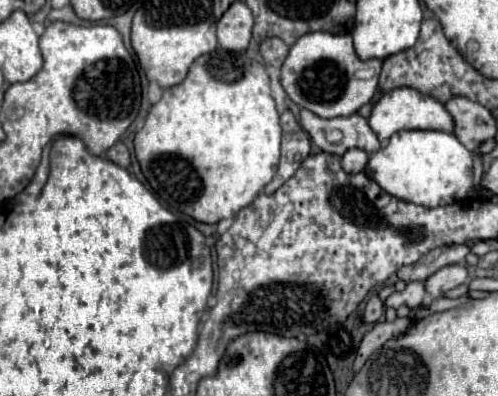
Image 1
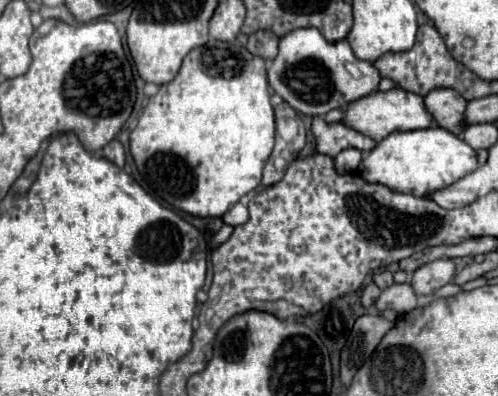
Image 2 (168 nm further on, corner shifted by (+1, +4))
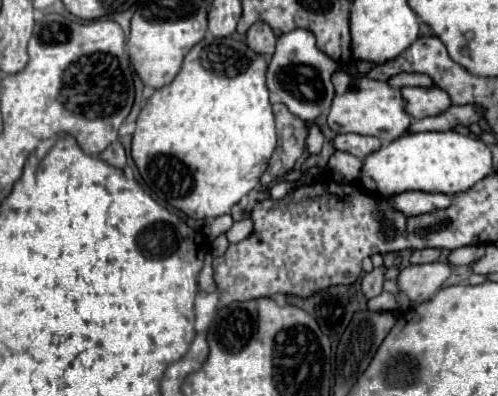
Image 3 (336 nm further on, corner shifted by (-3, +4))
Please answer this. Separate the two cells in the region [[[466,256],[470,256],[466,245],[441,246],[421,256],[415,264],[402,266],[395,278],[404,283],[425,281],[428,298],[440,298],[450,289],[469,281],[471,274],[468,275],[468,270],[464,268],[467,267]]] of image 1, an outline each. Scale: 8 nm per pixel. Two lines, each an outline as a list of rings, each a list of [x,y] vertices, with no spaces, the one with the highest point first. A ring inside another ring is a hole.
[[[466,245],[441,246],[441,248],[421,256],[415,264],[402,266],[398,269],[395,278],[403,280],[404,283],[426,281],[440,268],[454,264],[466,264],[467,261],[464,261],[466,256],[468,258],[470,256],[469,247]]]
[[[454,264],[440,268],[436,273],[432,274],[428,280],[425,281],[425,288],[428,298],[435,299],[443,297],[445,292],[452,288],[457,288],[469,281],[471,274],[468,275],[466,264]]]

